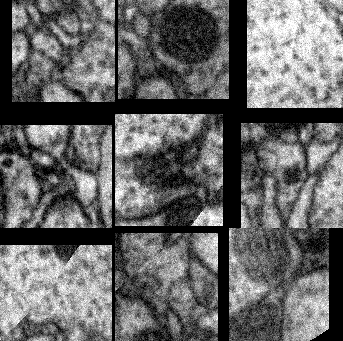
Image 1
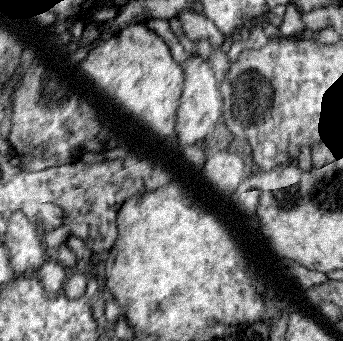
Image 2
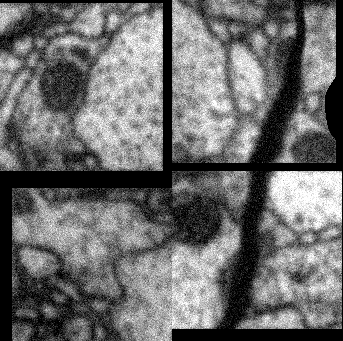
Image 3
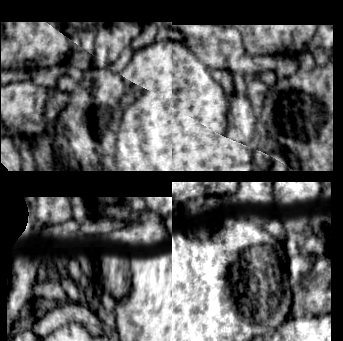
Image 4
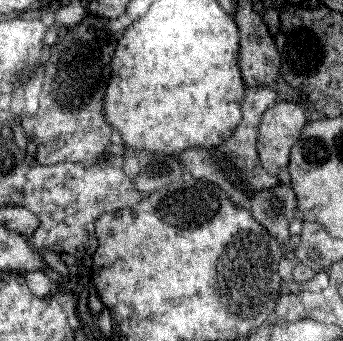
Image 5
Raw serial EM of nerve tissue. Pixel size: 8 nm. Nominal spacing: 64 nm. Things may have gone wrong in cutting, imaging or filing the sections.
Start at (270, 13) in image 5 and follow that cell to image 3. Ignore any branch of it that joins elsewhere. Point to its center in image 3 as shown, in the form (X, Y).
(258, 39)

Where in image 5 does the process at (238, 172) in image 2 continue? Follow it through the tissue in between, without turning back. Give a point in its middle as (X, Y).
(282, 124)

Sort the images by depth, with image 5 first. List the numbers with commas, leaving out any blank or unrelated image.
5, 2, 3, 4, 1

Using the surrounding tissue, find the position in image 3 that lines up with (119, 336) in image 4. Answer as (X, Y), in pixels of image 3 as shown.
(114, 335)

